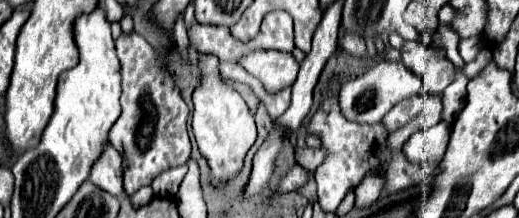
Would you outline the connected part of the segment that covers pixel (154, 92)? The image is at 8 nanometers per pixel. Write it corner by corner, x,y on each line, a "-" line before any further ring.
138,32
122,34
116,40
116,52
118,52
118,58
122,62
122,96
120,96
122,114
114,122
114,126
110,128
108,140
124,158
124,192
134,194
140,186
152,184
152,180
160,172
182,166
190,158
190,138
188,138
188,128
186,128
188,106
182,100
180,90
174,84
174,78
170,76
170,72
158,68
160,62
154,54
154,48

